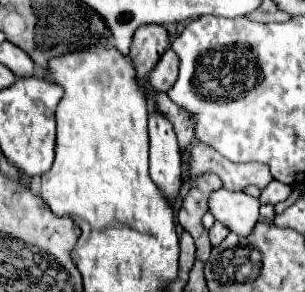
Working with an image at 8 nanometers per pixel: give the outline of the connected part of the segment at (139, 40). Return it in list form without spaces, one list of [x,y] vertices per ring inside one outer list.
[[[142,25],[136,29],[130,47],[130,61],[136,69],[136,77],[144,79],[154,65],[160,61],[162,53],[170,47],[168,31],[162,25]]]

